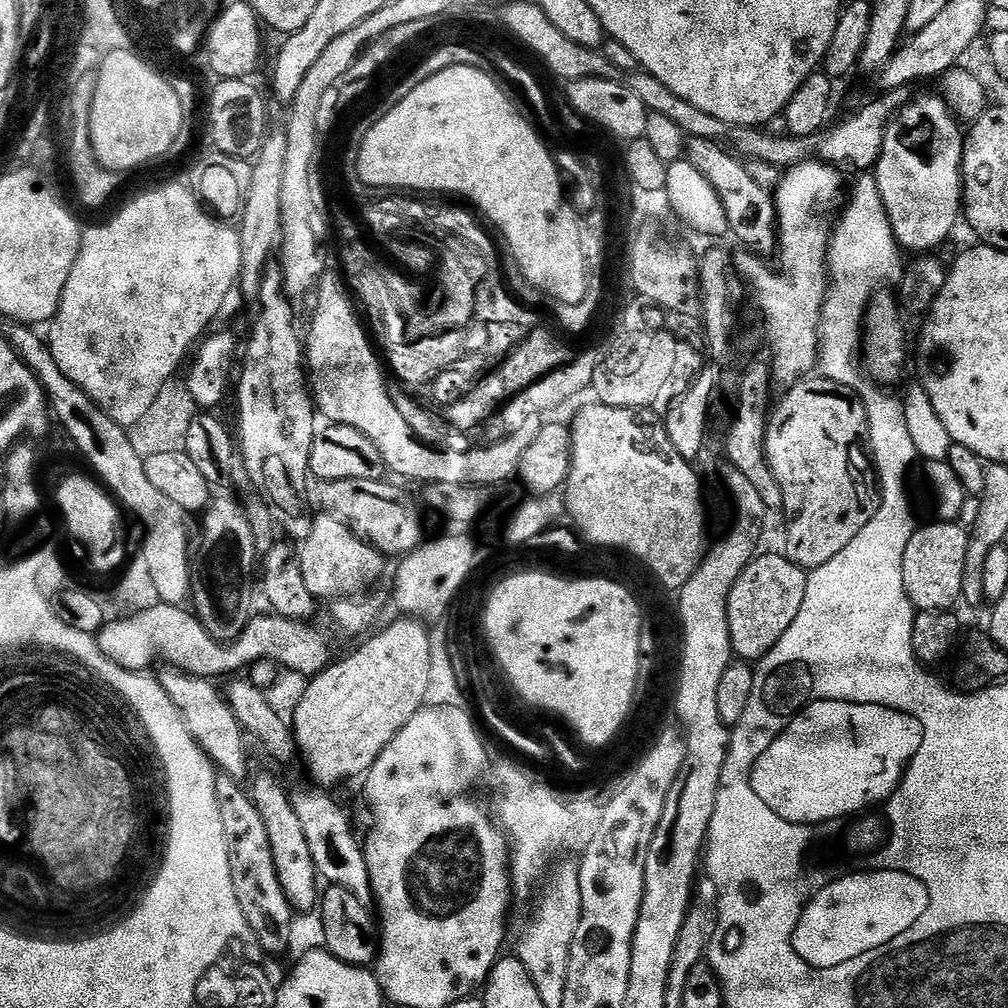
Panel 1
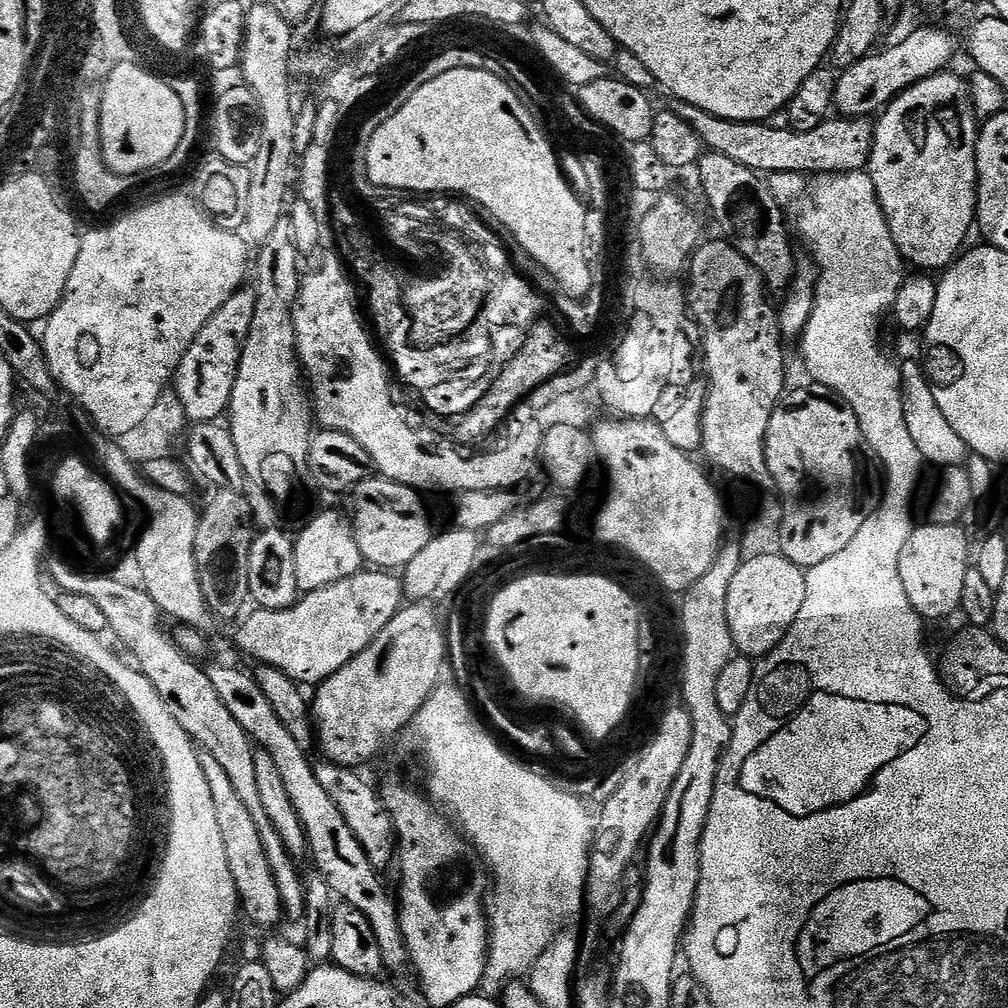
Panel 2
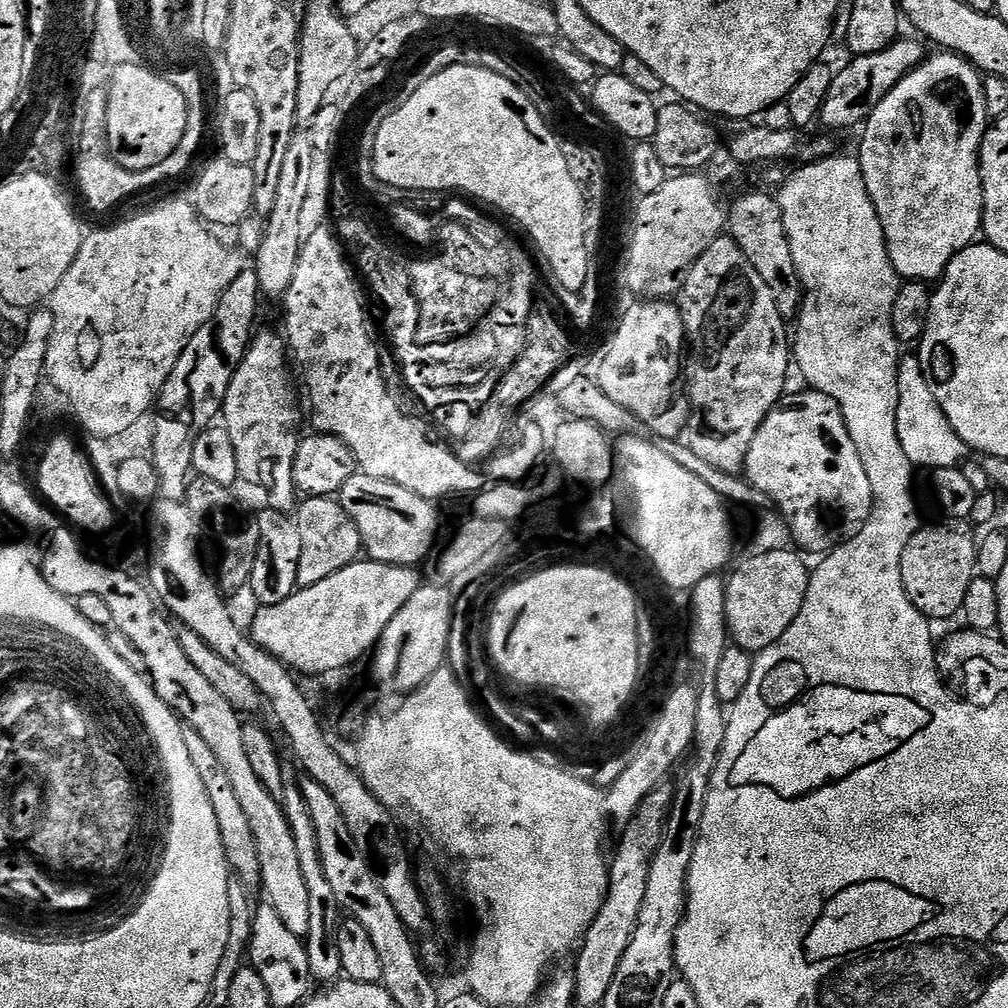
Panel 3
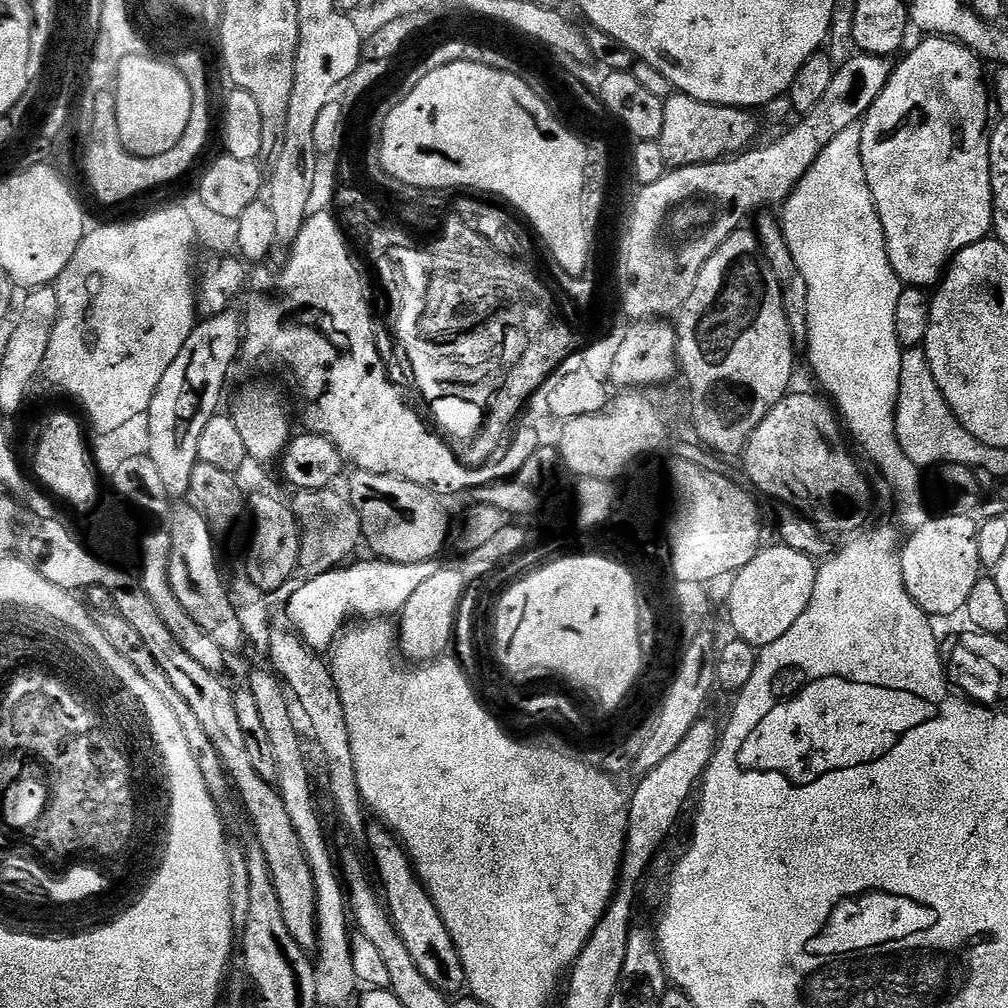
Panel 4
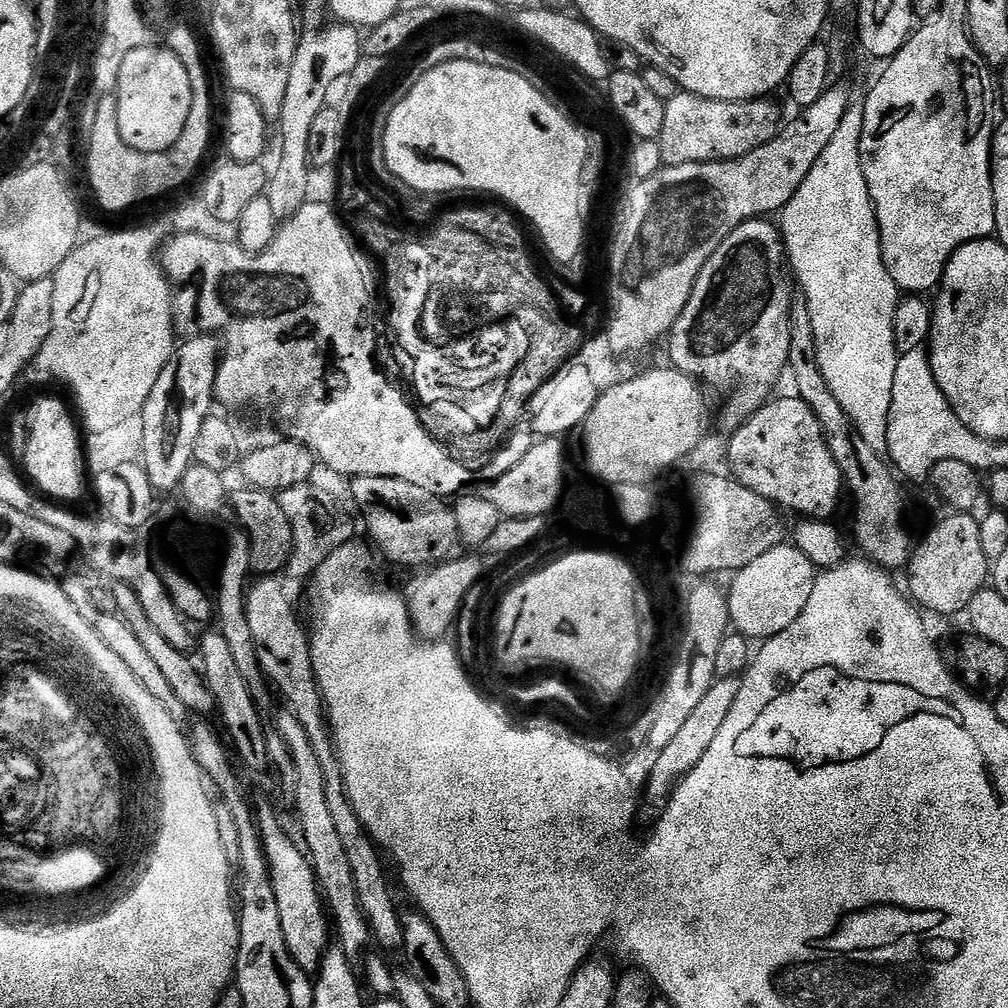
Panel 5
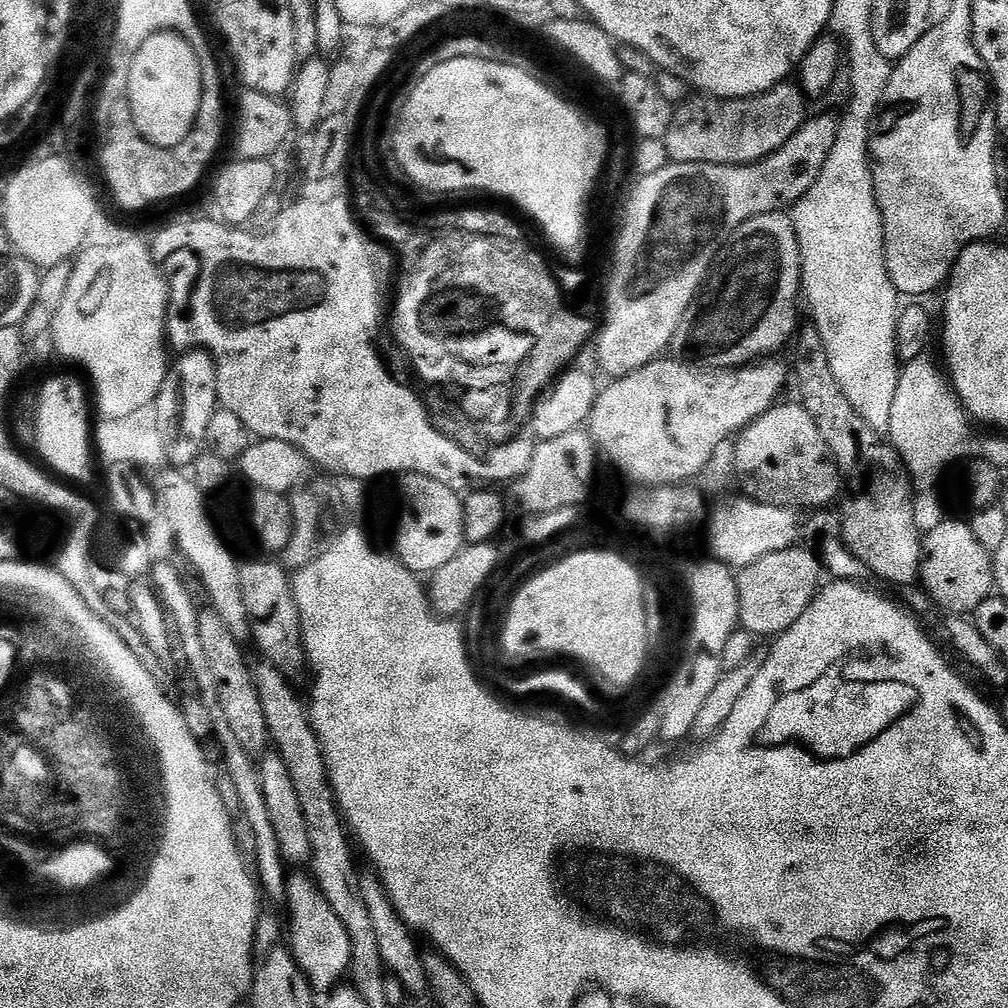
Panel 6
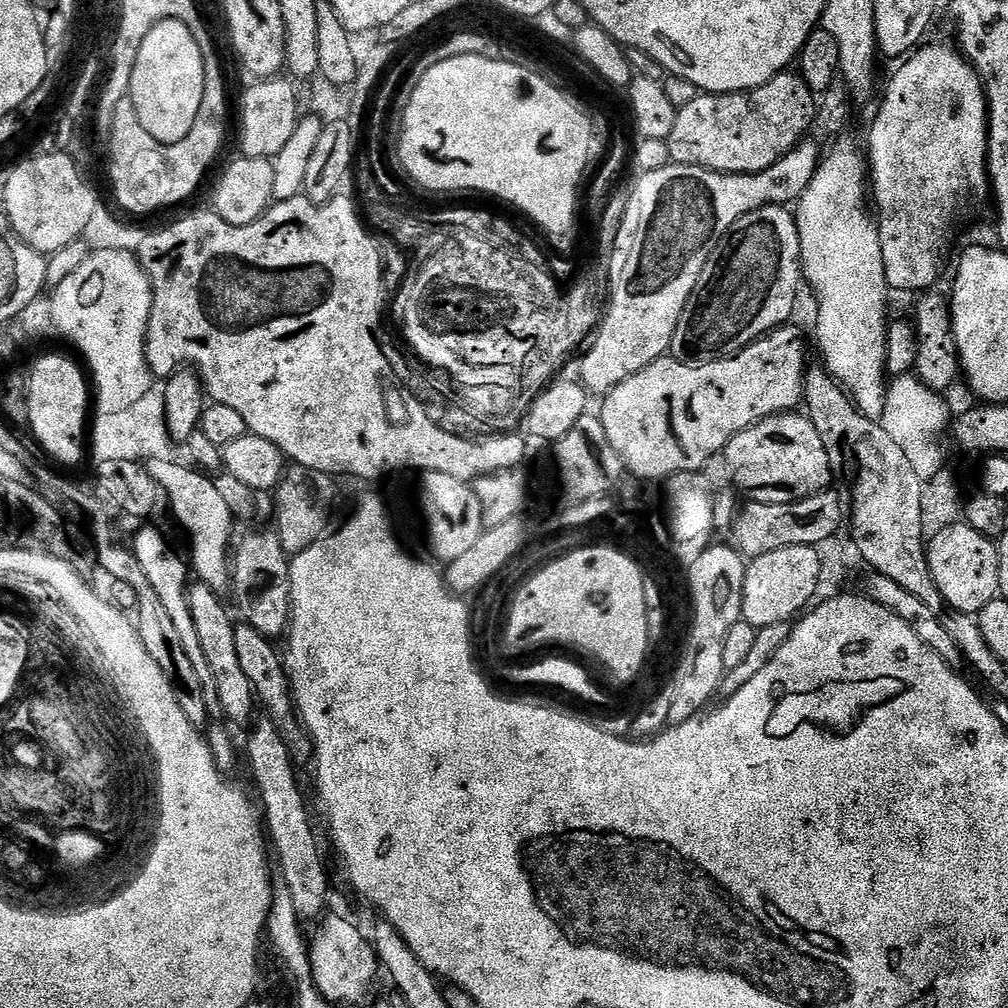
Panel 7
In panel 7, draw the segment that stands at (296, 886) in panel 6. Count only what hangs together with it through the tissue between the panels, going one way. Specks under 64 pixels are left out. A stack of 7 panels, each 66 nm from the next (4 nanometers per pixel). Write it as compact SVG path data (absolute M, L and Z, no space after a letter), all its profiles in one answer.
M332 915L323 917L320 929L311 933L308 945L310 966L314 976L314 986L333 1005L360 1004L372 992L372 983L376 975L381 975L380 960L372 949L372 941L356 929L350 921L342 921Z

